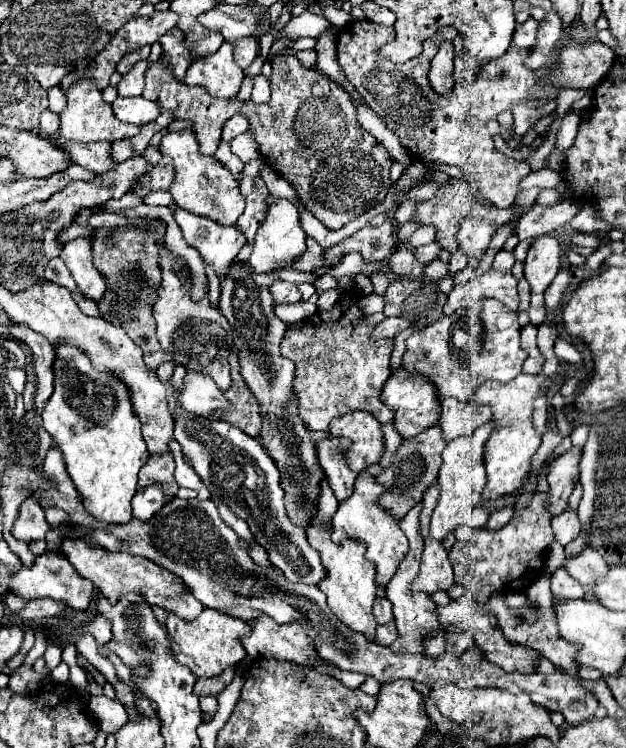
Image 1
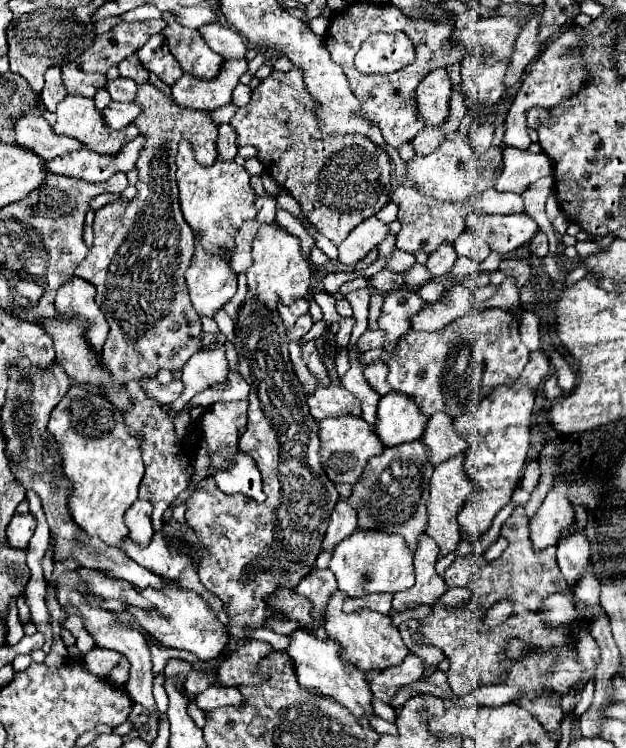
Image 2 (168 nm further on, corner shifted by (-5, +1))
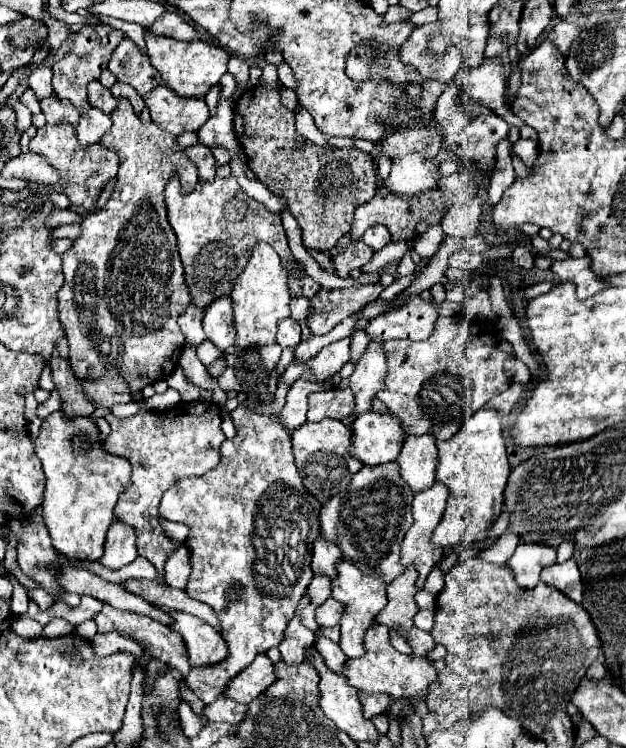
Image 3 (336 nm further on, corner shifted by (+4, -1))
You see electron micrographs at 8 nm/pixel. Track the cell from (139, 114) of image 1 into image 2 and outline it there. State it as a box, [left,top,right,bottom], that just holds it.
[102,103,140,129]

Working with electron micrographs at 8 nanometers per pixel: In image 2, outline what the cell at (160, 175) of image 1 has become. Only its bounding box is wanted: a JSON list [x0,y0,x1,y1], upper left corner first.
[74,83,218,383]

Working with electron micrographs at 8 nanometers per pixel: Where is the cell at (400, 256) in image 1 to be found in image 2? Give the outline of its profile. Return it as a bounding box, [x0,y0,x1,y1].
[370,269,402,293]

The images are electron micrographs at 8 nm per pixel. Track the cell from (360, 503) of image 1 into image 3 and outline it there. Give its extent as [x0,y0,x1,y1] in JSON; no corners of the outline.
[331,557,387,657]

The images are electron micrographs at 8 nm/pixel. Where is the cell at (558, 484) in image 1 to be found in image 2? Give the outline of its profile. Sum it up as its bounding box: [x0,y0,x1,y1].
[530,491,574,551]

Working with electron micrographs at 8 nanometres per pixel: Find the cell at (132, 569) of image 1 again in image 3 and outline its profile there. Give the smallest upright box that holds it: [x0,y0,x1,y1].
[156,606,227,667]

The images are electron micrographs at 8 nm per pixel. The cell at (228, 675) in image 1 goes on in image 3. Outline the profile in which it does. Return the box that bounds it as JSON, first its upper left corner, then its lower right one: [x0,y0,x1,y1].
[203,695,247,725]

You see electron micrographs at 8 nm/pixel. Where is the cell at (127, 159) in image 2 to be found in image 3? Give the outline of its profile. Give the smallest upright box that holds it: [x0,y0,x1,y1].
[1,151,61,185]

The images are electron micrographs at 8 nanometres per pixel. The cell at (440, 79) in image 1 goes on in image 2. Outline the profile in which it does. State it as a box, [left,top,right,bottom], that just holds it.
[416,69,452,125]

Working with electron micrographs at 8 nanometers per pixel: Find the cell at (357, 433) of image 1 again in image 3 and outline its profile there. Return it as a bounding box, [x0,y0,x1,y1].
[291,419,363,503]

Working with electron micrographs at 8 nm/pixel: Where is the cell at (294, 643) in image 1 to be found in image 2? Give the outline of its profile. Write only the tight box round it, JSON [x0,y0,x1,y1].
[288,629,374,717]

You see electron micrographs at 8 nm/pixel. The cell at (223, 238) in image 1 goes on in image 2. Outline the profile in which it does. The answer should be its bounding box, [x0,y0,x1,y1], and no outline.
[186,239,236,319]

